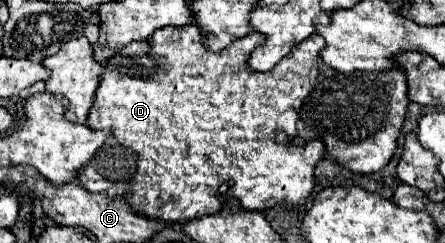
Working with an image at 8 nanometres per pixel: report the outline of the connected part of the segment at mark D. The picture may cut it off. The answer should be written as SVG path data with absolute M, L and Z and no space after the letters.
M195 24L181 26L181 28L167 26L167 28L161 28L161 30L155 30L147 40L139 40L139 42L127 44L127 48L121 48L119 54L115 54L111 60L105 62L103 80L99 82L99 92L95 92L95 104L91 106L91 112L87 116L87 126L95 128L95 130L109 128L111 130L111 138L107 138L103 148L99 148L99 152L93 156L93 164L87 164L87 168L83 172L79 172L79 176L77 176L79 184L85 190L91 190L91 192L103 192L105 190L105 192L109 192L111 198L115 194L123 196L127 200L129 208L133 208L133 212L139 214L139 216L153 218L153 220L165 220L165 222L179 222L179 224L185 224L187 220L219 212L221 210L221 202L215 198L215 194L217 194L217 188L223 182L229 182L229 180L233 182L231 196L239 200L239 206L243 210L265 210L265 208L271 208L275 204L303 204L307 200L307 196L311 194L311 190L313 190L313 168L323 158L323 144L319 140L311 140L307 146L293 146L287 140L287 132L295 134L295 124L297 124L297 118L299 118L301 102L307 98L307 94L317 84L317 76L319 76L317 62L319 62L319 52L323 48L323 38L319 34L309 36L307 40L297 44L269 72L255 72L255 70L247 68L247 56L249 58L253 48L263 42L263 36L259 32L251 32L245 38L235 40L229 48L221 52L207 50L201 40L203 40L201 30Z

